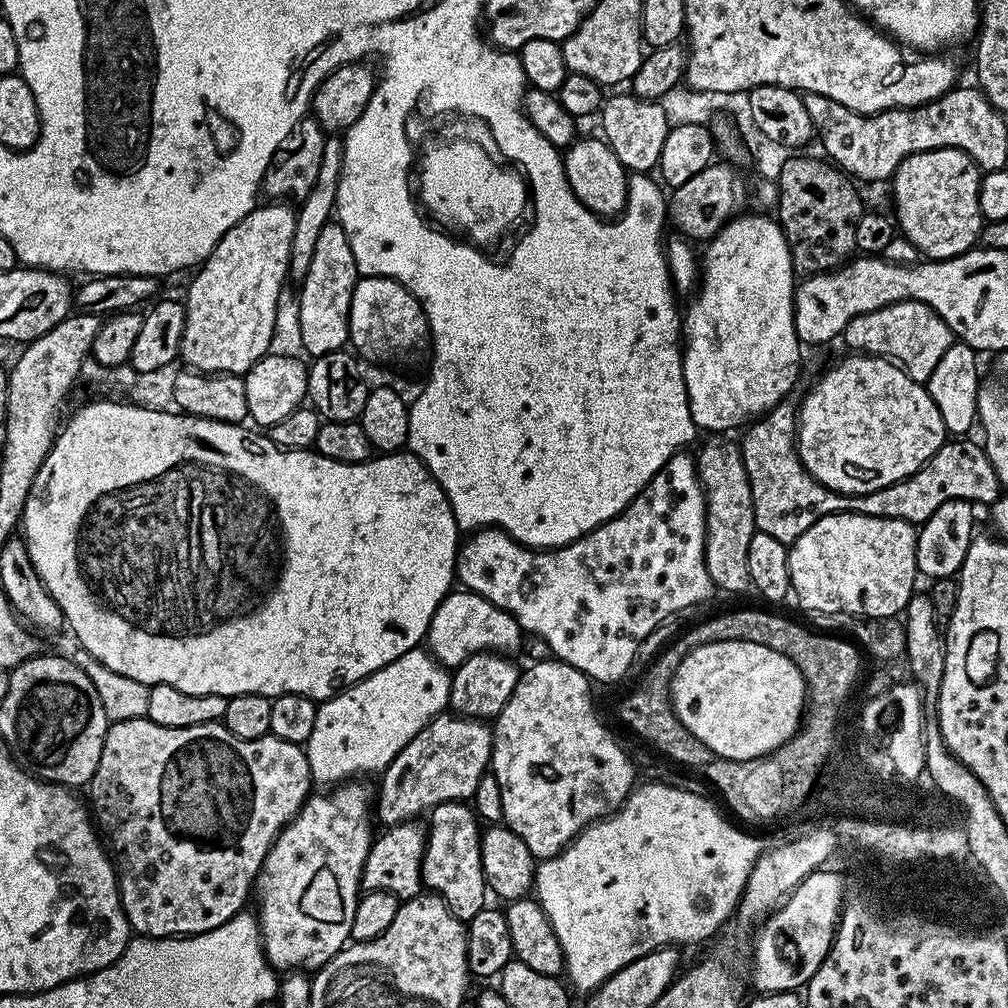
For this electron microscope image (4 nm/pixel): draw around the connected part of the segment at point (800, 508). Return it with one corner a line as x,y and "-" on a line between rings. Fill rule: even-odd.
788,403
773,406
747,429
749,432
744,440
739,441
754,498
756,527
770,534
770,538
778,538
778,542
791,546
797,538
806,534
806,530
810,530
810,526
814,526
814,522
836,512
885,516
919,526
930,518
930,514
934,514
934,510
938,510
938,506
942,506
942,502
971,500
977,505
991,506
1002,495
998,474
994,474
990,458
986,458
983,447
977,441
975,444
968,440
972,438
949,439
915,474
882,490
874,490
865,496
843,496
840,492
830,492
804,469
796,452
798,408
795,403

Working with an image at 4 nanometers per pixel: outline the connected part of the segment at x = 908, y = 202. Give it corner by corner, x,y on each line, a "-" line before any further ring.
961,148
915,152
896,167
896,172
890,177
892,200
896,203
894,219
902,236
916,248
921,257
929,260
952,260
977,247
986,223
978,202
981,175
982,170
970,158
970,154
966,154

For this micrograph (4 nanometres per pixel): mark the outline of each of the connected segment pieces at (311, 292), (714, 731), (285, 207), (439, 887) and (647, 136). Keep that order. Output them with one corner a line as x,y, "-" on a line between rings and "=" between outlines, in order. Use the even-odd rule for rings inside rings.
339,222
322,226
322,234
318,234
318,243
314,245
314,258
310,258
310,270
298,291
302,343
309,357
341,351
349,343
348,315
357,279
354,254
350,250
346,230
342,230
=
727,640
726,642
710,642
694,649
678,666
678,670
672,676
671,703
676,716
694,734
695,738
704,742
713,751
716,758
721,760
753,760
759,756
769,756
776,748
789,743
792,736
801,731
802,717
806,712
806,705
810,700
810,689
800,672
800,667
794,663
786,654
774,650
770,646
758,646
758,642
742,642
741,640
=
288,202
264,203
246,214
242,222
226,230
208,259
195,273
197,276
188,288
188,300
183,301
186,326
182,330
179,359
185,360
189,369
205,374
243,376
250,370
250,366
254,366
254,362
269,355
268,347
274,331
276,307
282,293
280,283
288,276
288,263
292,257
296,208
=
451,800
445,804
437,804
431,809
430,817
432,821
427,821
426,831
428,834
428,845
422,858
422,884
429,893
435,894
443,900
444,905
462,922
470,921
474,914
481,912
486,907
486,893
488,884
484,881
484,871
482,870
482,846
480,837
482,835
482,824
475,811
467,803
=
625,94
625,96
611,96
605,99
599,113
602,139
605,144
614,150
618,162
629,172
651,173
659,165
662,158
662,148
666,143
670,125
666,112
660,102
655,100
639,100
638,97

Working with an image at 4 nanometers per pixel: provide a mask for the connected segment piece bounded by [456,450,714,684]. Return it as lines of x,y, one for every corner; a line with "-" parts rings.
681,450
614,518
582,538
560,548
533,550
519,544
501,528
482,528
461,543
456,554
456,576
465,589
477,592
509,612
525,633
533,632
548,643
555,659
574,666
589,681
612,684
632,668
640,643
675,612
700,604
714,585
706,570
706,506
695,459

